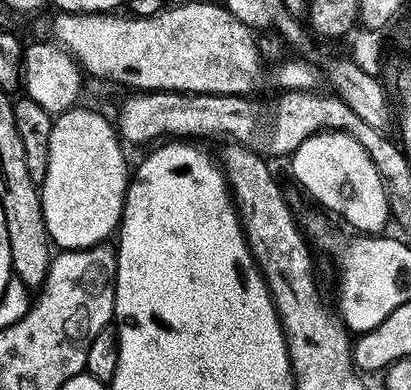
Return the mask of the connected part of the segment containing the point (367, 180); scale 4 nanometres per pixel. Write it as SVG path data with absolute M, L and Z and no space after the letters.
M321 132L305 139L290 158L291 173L299 185L319 205L348 221L359 235L379 235L384 232L387 220L393 214L386 183L374 165L374 159L366 153L356 139L345 132Z

